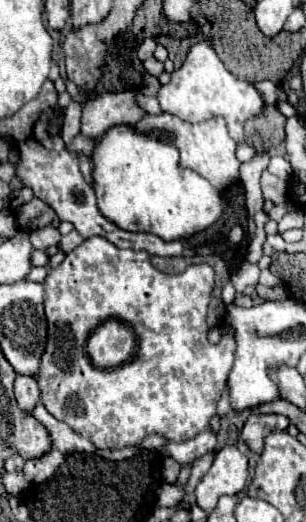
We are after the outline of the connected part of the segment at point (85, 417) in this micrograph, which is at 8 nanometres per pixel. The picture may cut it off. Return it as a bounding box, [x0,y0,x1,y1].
[38,236,236,450]

